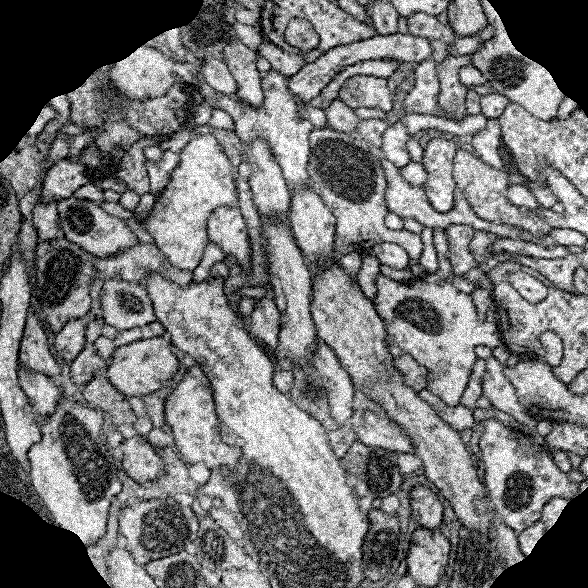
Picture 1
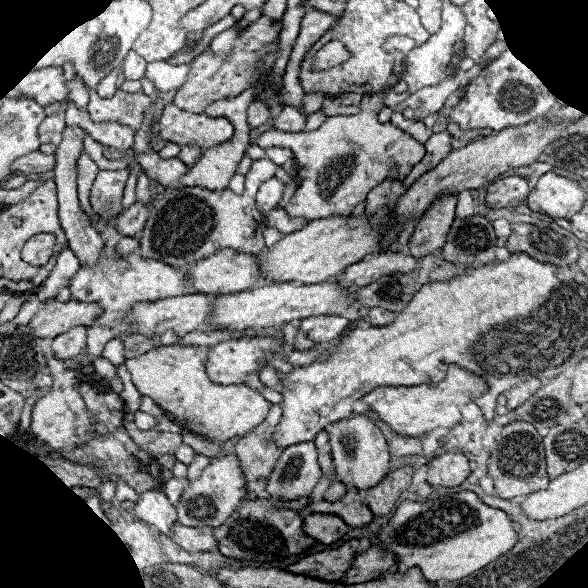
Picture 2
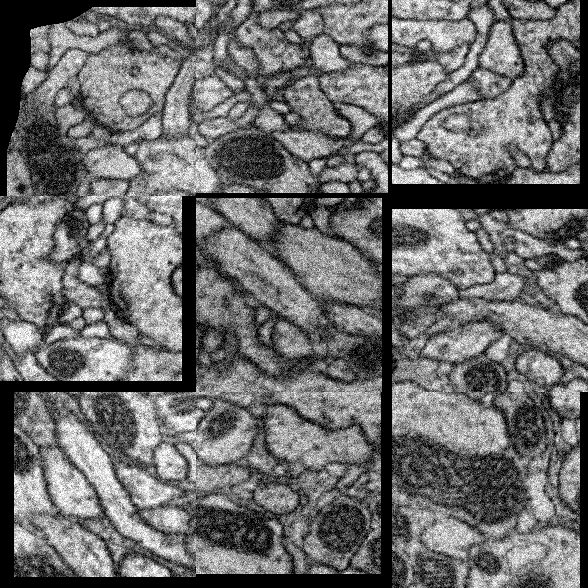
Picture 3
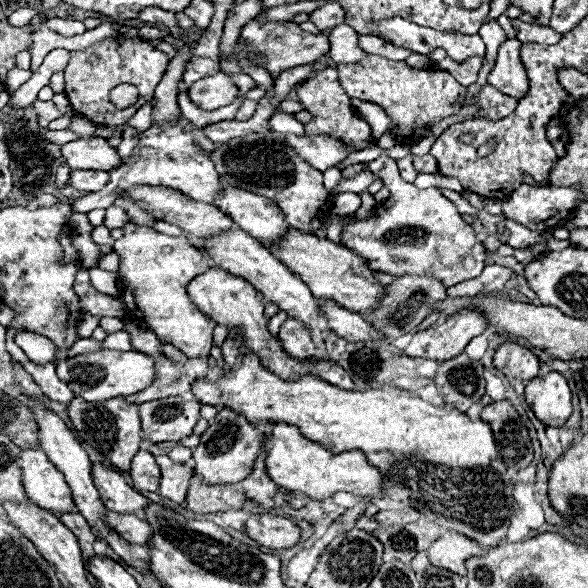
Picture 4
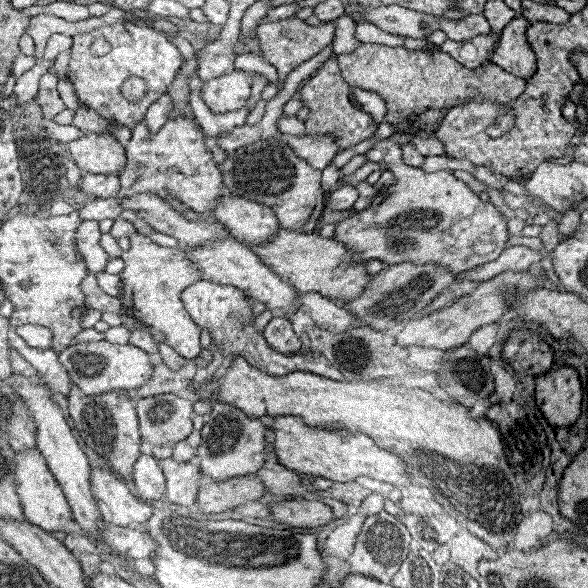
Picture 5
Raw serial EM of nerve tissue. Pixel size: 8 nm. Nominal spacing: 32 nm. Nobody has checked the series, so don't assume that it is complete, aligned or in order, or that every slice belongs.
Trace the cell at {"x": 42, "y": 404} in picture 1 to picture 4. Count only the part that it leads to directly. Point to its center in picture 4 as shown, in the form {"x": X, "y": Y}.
{"x": 133, "y": 530}

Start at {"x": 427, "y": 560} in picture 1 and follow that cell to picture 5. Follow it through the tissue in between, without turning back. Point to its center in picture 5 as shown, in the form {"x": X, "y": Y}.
{"x": 559, "y": 394}

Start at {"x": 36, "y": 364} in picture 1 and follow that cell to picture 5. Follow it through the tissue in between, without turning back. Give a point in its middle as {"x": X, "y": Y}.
{"x": 119, "y": 507}

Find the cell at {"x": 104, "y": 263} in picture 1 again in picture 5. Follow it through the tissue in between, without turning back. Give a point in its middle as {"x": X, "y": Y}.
{"x": 162, "y": 379}

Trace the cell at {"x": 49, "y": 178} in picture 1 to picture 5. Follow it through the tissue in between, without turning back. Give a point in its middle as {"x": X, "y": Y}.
{"x": 39, "y": 337}

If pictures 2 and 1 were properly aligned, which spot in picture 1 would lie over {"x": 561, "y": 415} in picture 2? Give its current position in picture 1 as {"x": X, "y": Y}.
{"x": 209, "y": 565}

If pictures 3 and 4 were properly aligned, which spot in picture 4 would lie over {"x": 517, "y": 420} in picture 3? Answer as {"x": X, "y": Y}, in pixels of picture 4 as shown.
{"x": 504, "y": 429}

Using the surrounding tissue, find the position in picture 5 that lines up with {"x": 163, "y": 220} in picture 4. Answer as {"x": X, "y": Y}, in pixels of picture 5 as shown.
{"x": 165, "y": 233}

